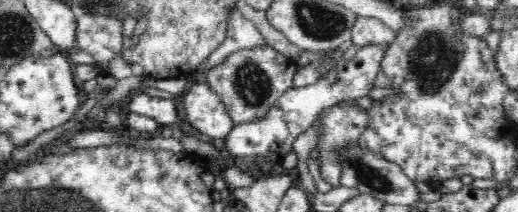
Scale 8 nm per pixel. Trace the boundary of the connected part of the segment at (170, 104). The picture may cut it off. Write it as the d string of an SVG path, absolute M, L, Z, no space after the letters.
M139 92L136 96L130 97L125 104L125 110L128 113L134 112L154 118L160 126L170 126L178 121L178 110L174 100L149 96L146 93Z

